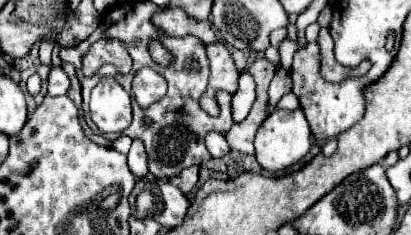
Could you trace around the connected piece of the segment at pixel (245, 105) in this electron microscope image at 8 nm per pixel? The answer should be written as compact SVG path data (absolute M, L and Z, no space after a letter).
M243 71L239 77L239 91L231 99L231 113L235 123L241 123L247 117L253 101L255 101L255 81L247 71Z

